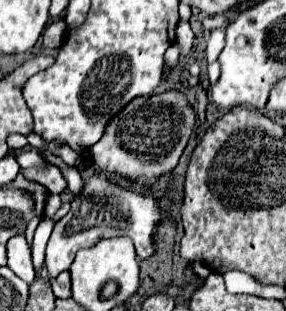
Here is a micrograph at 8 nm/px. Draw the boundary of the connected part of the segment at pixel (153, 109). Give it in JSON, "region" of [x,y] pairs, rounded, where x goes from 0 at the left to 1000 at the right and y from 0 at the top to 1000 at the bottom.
{"region":[[[640,293],[528,305],[514,325],[479,312],[374,402],[353,453],[311,479],[325,531],[388,563],[409,556],[451,576],[486,576],[507,595],[535,595],[556,563],[612,543],[626,524],[626,505],[668,441],[675,395],[675,344],[654,331]]]}

